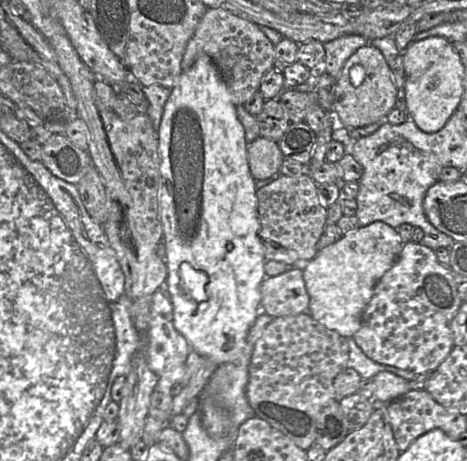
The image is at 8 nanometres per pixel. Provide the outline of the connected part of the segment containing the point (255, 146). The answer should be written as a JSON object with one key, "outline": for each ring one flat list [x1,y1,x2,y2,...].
{"outline":[[258,137,248,144,249,168,256,181,269,179,280,173,283,160,278,142]]}

